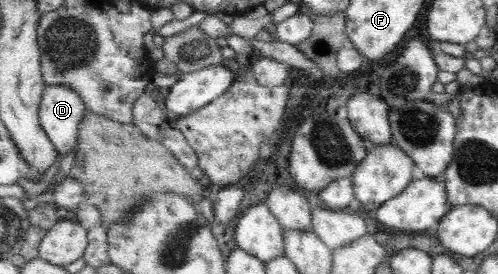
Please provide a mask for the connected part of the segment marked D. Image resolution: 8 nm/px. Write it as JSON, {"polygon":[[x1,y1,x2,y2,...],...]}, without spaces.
{"polygon":[[64,84,46,87,40,106,40,121,60,157,67,156,78,145,80,124,87,111,88,105,79,92]]}

